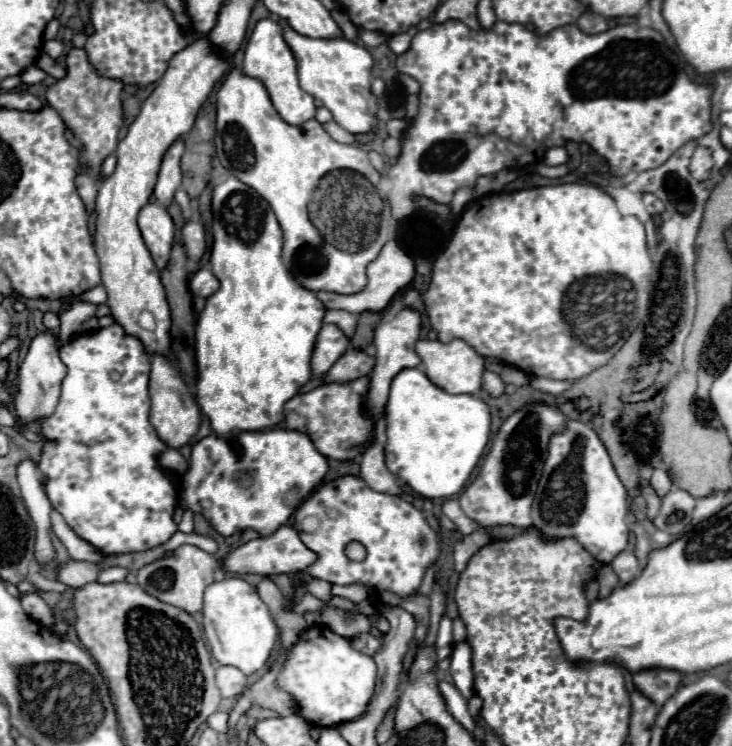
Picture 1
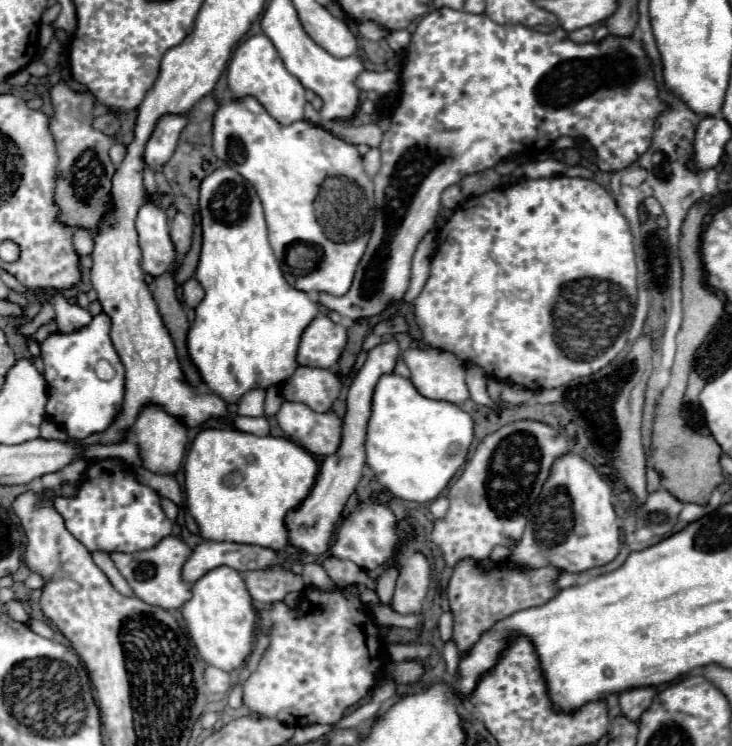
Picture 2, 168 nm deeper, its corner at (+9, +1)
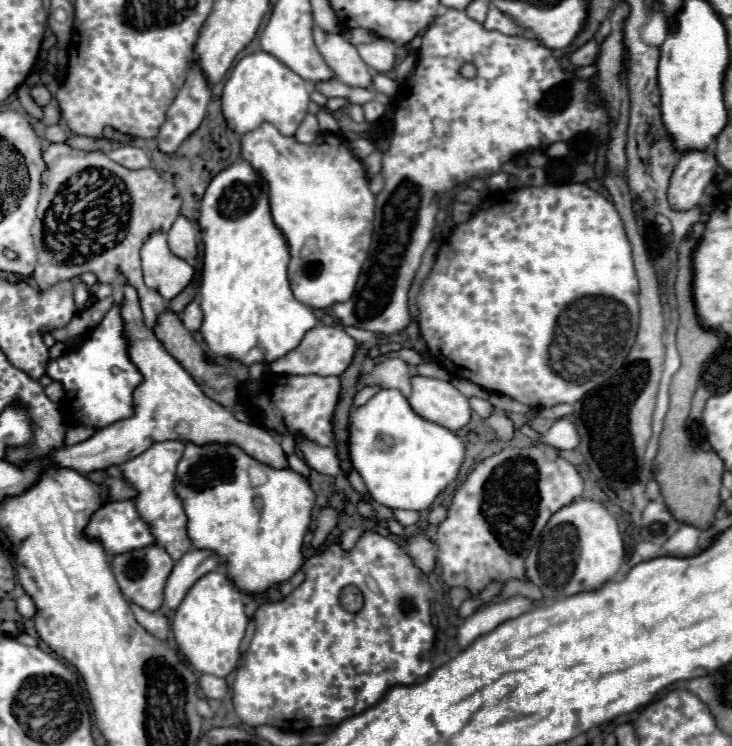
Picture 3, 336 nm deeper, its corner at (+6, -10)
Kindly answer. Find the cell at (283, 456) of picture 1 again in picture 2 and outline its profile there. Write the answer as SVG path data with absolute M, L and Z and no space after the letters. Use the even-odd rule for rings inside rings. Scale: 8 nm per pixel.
M235 428L201 430L185 458L187 510L207 540L227 540L283 550L287 530L283 516L311 492L319 466L289 438L253 436Z

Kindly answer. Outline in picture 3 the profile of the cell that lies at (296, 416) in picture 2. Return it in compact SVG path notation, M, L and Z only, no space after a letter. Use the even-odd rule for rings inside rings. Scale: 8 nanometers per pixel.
M300 437L298 449L304 453L308 467L312 467L312 469L316 469L318 473L324 473L324 475L332 475L332 477L340 475L340 463L338 463L334 447L320 447L320 445Z

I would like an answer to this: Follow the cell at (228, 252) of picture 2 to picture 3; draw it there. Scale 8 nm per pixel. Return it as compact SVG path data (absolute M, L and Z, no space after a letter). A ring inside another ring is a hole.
M240 159L210 181L202 197L198 223L204 241L204 269L200 285L200 307L204 319L200 331L210 349L210 359L216 361L220 357L230 357L242 361L244 365L252 365L256 361L272 363L284 357L288 351L296 349L302 337L318 325L318 319L312 309L300 303L290 291L286 275L290 259L288 241L272 221L268 183L260 173L254 171L252 163Z

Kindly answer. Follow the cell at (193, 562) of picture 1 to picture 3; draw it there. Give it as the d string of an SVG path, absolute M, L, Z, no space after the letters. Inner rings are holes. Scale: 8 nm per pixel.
M148 545L144 549L132 551L132 553L120 553L110 557L110 569L124 593L124 597L130 603L140 605L146 611L158 611L162 607L162 593L164 593L164 583L174 567L172 557L156 545Z

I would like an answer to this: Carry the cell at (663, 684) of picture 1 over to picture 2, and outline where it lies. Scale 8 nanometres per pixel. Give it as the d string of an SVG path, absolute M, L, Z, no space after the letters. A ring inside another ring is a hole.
M653 686L623 690L619 694L621 714L627 716L627 718L631 718L631 720L639 720L641 712L645 712L645 708L649 708L649 704L653 702L655 694L657 694L657 688L653 688Z

